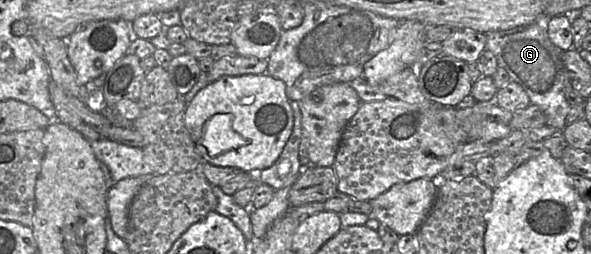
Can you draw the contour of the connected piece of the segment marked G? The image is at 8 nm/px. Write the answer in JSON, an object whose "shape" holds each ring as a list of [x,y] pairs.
{"shape":[[[543,16],[525,27],[489,31],[486,37],[486,49],[494,54],[499,67],[509,73],[511,81],[523,87],[531,103],[538,105],[544,111],[547,117],[546,125],[563,131],[571,108],[565,98],[564,88],[571,80],[563,62],[564,51],[554,45],[548,36],[548,17]]]}

